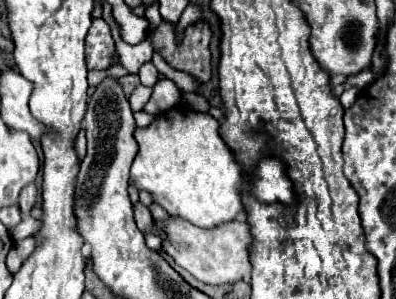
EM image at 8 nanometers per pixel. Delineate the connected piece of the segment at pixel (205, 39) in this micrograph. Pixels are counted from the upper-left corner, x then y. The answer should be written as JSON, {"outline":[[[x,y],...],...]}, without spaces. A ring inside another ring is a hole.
{"outline":[[[162,22],[156,32],[148,34],[154,48],[164,56],[164,60],[180,70],[190,74],[198,84],[210,80],[210,26],[206,22],[198,22],[186,28],[182,46],[176,44],[174,24]]]}

